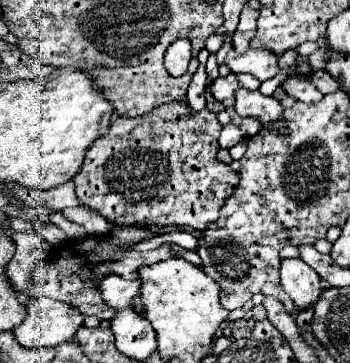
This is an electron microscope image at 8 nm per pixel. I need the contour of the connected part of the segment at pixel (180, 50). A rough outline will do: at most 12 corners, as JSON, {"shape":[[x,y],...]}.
{"shape":[[189,40],[169,44],[165,68],[171,76],[183,76],[191,60]]}

